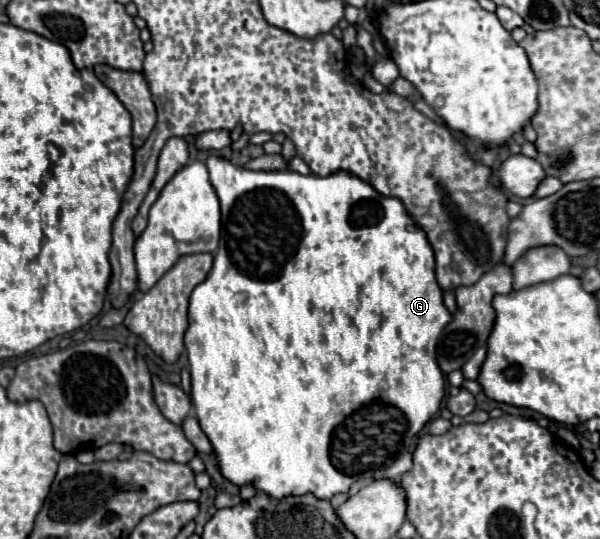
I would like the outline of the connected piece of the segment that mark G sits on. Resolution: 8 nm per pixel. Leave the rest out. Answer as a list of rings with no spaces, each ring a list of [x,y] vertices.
[[[216,154],[208,156],[206,168],[210,172],[210,182],[212,182],[218,198],[220,198],[220,208],[222,208],[222,236],[220,236],[220,244],[218,244],[218,250],[214,254],[214,264],[212,264],[212,270],[210,270],[208,278],[192,290],[190,308],[188,308],[188,322],[190,322],[190,326],[188,326],[186,336],[184,336],[184,344],[189,361],[189,372],[192,374],[192,404],[194,404],[194,410],[196,410],[200,428],[208,436],[208,440],[210,440],[210,444],[214,448],[216,462],[218,462],[218,468],[220,468],[222,476],[228,482],[236,484],[238,488],[242,488],[246,484],[252,484],[256,490],[264,492],[266,496],[272,496],[274,500],[282,500],[284,496],[304,496],[304,494],[314,494],[320,500],[330,500],[334,494],[340,494],[340,492],[346,494],[350,490],[350,484],[354,480],[360,480],[360,476],[366,470],[372,470],[374,464],[392,464],[398,458],[398,454],[408,452],[410,446],[412,446],[412,442],[414,442],[414,438],[422,432],[422,428],[440,410],[440,402],[444,398],[444,374],[440,372],[440,368],[436,364],[436,344],[438,344],[438,338],[440,338],[444,326],[452,320],[452,316],[450,316],[450,312],[444,306],[442,290],[440,290],[440,286],[436,282],[436,276],[434,276],[434,252],[432,252],[432,248],[430,248],[430,244],[426,240],[424,230],[414,224],[414,220],[408,216],[408,212],[404,210],[404,206],[402,206],[400,200],[396,200],[396,198],[384,198],[370,184],[366,184],[366,182],[350,176],[348,172],[330,174],[326,178],[316,176],[316,174],[302,176],[302,174],[292,172],[292,170],[282,170],[282,172],[252,172],[252,170],[244,170],[240,166],[234,166],[230,160],[226,160],[222,156],[216,156]]]

